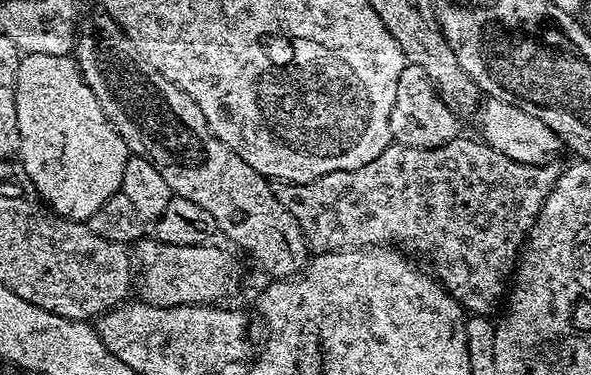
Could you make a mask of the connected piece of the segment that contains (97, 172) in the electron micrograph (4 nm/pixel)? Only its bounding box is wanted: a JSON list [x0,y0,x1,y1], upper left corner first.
[17,53,127,221]

